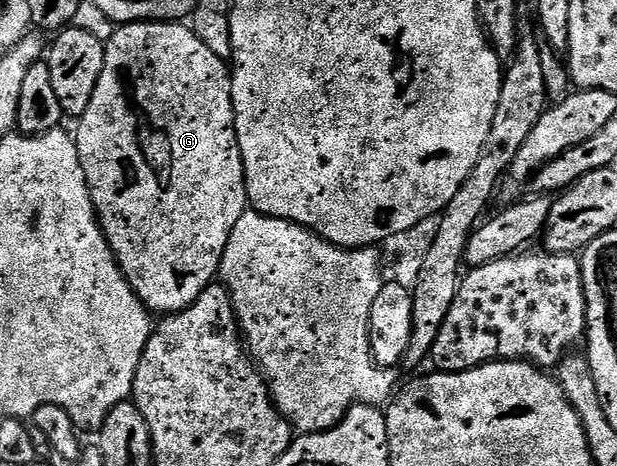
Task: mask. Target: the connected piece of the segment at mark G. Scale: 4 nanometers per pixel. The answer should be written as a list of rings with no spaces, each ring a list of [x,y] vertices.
[[[138,22],[122,24],[109,40],[105,41],[105,65],[103,74],[99,74],[99,86],[91,98],[91,106],[80,116],[81,124],[75,131],[79,158],[83,166],[83,174],[87,178],[87,186],[91,194],[93,209],[101,222],[101,229],[115,254],[121,272],[129,279],[133,293],[145,303],[150,313],[172,314],[182,312],[203,290],[218,279],[221,270],[223,250],[227,250],[227,238],[231,238],[231,230],[235,230],[235,222],[243,218],[249,204],[249,195],[245,189],[245,167],[237,141],[235,130],[235,110],[231,98],[233,78],[231,68],[224,60],[220,60],[194,34],[192,27],[181,22]]]

